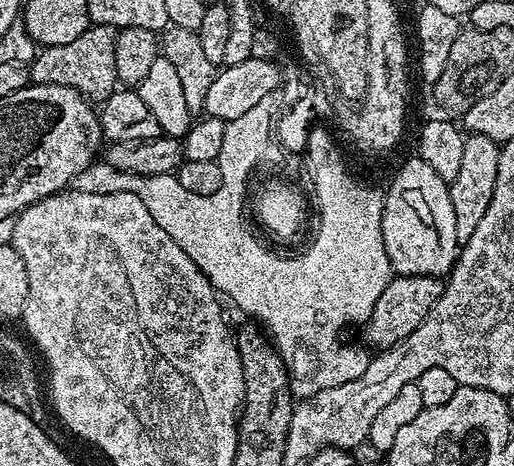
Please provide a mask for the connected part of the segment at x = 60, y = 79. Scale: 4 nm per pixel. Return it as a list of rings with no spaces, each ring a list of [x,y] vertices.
[[[93,24],[79,38],[64,46],[42,47],[31,65],[31,80],[35,84],[58,84],[73,88],[90,102],[104,101],[118,87],[115,70],[115,38],[118,29],[106,24]]]

